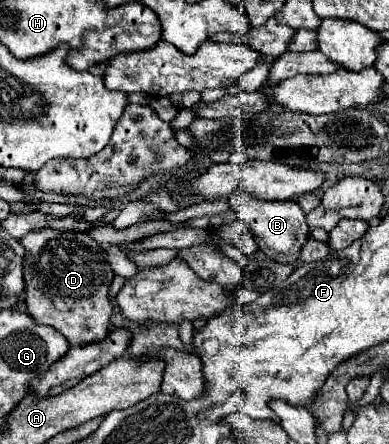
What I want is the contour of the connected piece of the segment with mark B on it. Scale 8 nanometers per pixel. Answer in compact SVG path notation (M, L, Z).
M235 194L235 198L229 198L229 204L237 210L239 220L251 230L259 250L269 256L271 260L279 264L299 266L299 260L279 260L279 254L289 254L293 248L301 250L309 240L309 226L305 220L305 212L301 206L293 200L287 202L255 202L251 194Z

